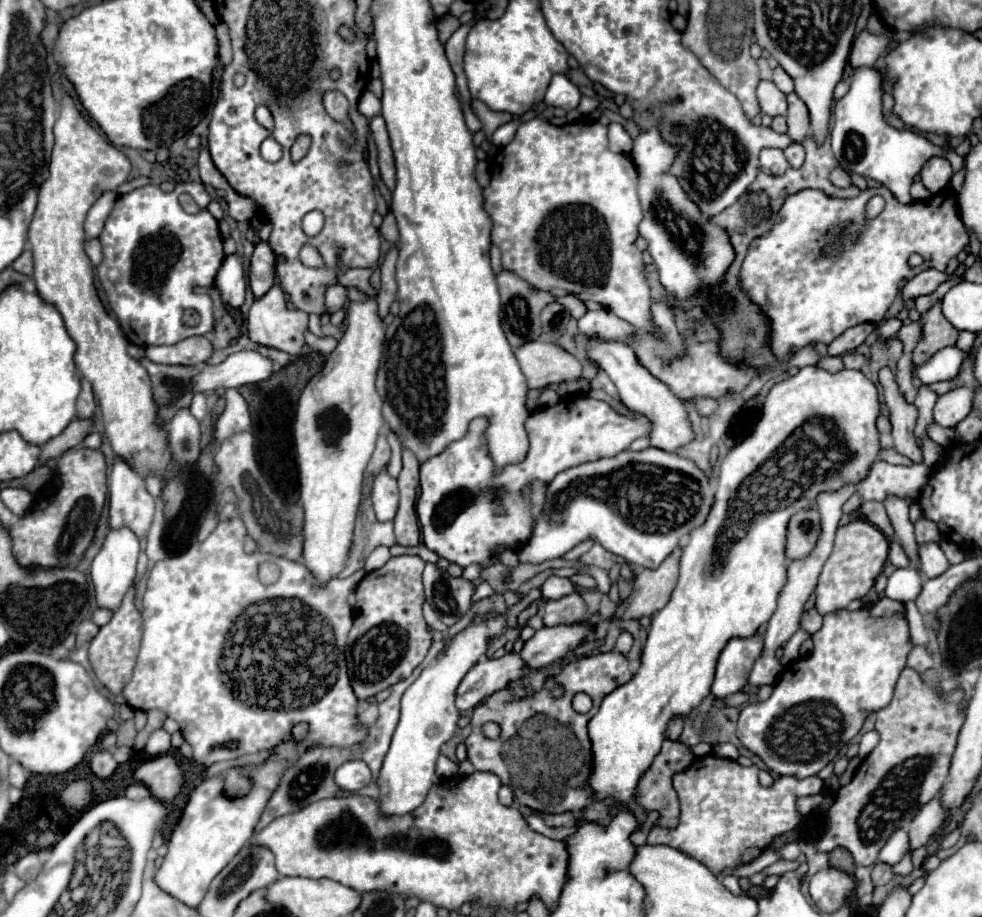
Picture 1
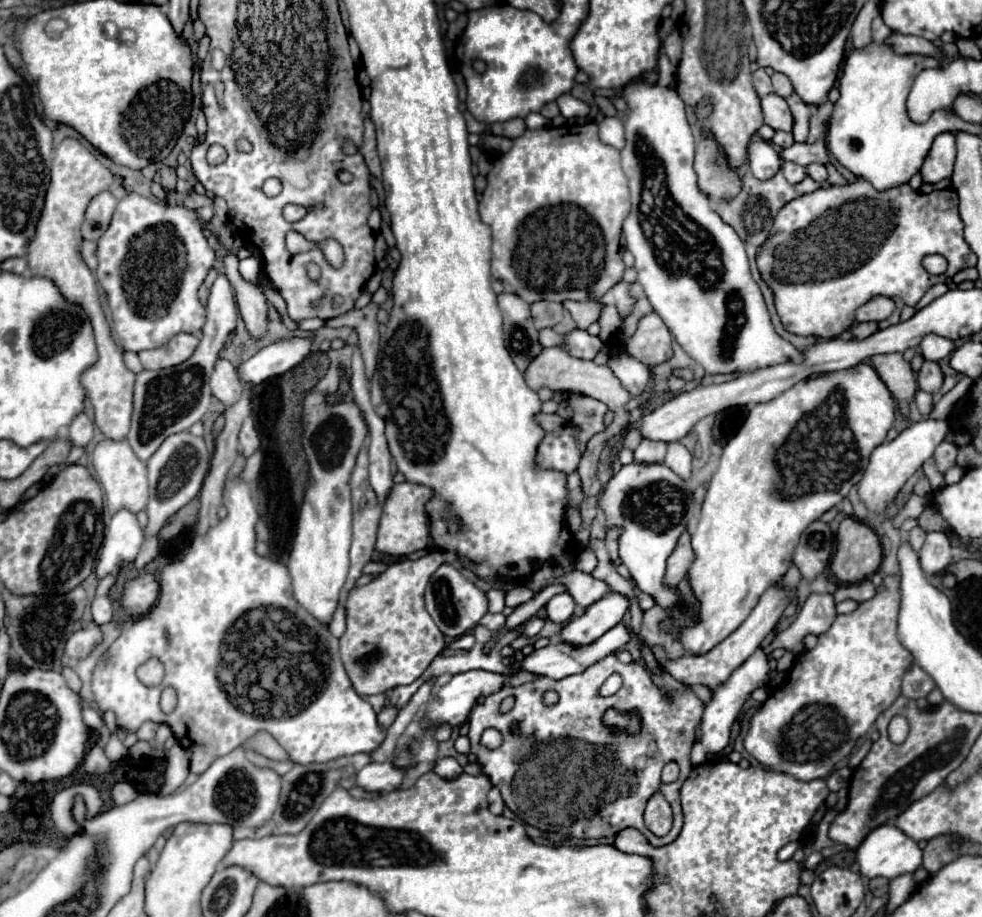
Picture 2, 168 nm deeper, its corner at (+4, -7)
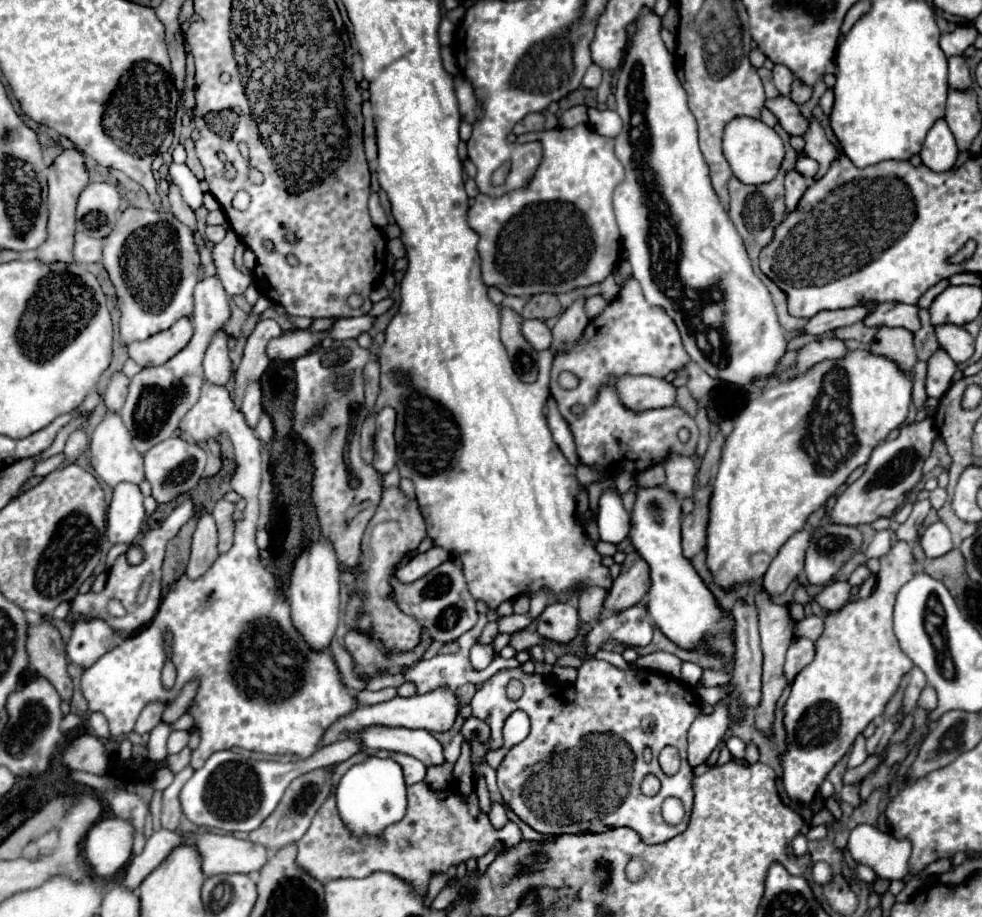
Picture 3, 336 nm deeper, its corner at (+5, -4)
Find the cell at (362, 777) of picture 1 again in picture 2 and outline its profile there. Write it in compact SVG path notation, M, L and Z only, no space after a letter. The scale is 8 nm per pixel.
M369 763L355 775L355 787L369 793L389 793L395 791L403 781L403 771L393 767L393 763Z

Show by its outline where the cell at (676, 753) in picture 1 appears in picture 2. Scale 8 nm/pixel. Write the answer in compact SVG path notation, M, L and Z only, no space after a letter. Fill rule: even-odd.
M611 653L611 655L607 655L605 659L593 663L591 667L587 667L583 673L569 675L569 677L565 677L565 679L561 679L561 681L543 677L543 679L537 679L537 681L533 681L533 683L525 683L525 685L521 685L521 687L503 687L501 691L489 695L483 703L475 705L473 711L471 711L471 715L469 715L469 725L471 725L471 729L469 729L469 741L471 741L471 753L477 755L477 763L479 763L481 771L483 771L483 773L491 779L491 783L501 791L505 805L507 805L519 819L523 819L525 823L529 823L529 825L533 825L533 827L537 827L537 829L543 829L543 831L557 831L557 833L571 835L571 837L595 837L595 839L615 835L615 833L619 833L619 831L623 831L623 829L627 829L627 827L635 827L635 829L639 829L639 831L649 839L651 845L663 847L663 845L669 845L669 843L679 835L681 825L683 825L681 803L679 803L679 789L681 789L683 781L687 779L687 775L689 775L689 771L691 771L691 759L689 759L689 757L691 757L691 747L693 747L693 743L695 743L693 729L695 729L695 725L701 721L701 715L703 715L703 705L701 705L701 701L695 697L695 693L677 693L677 695L673 695L673 693L669 693L669 691L663 691L663 689L659 689L659 687L653 685L651 675L649 675L649 671L647 671L643 665L639 665L639 663L635 663L635 661L633 661L633 663L621 663L621 661ZM611 673L619 673L619 675L623 677L623 687L621 687L615 695L611 695L611 697L599 697L599 687L605 683L605 679L607 679ZM547 689L555 689L555 691L559 693L559 703L553 705L553 707L545 707L545 705L543 705L543 693L545 693ZM509 695L515 697L515 707L513 707L507 715L499 715L499 713L497 713L499 703L501 703L505 697L509 697ZM607 707L617 707L619 711L629 711L629 709L641 711L641 715L643 715L641 733L639 733L639 735L627 735L627 733L621 733L621 731L617 731L617 729L607 729L607 727L603 727L603 725L601 725L601 717L603 717L603 713L605 713ZM487 727L495 727L495 729L499 729L499 731L503 733L503 745L501 745L499 749L493 749L493 751L491 751L491 749L485 749L485 747L479 745L479 737L481 737L481 733L483 733ZM669 761L675 761L675 763L679 765L679 779L673 781L673 783L663 785L659 777L661 777L661 769L663 769ZM655 791L663 791L665 799L667 799L667 801L671 803L671 807L673 807L673 829L671 829L665 837L653 835L653 833L647 829L647 825L643 823L645 803L647 803L647 799L649 799Z

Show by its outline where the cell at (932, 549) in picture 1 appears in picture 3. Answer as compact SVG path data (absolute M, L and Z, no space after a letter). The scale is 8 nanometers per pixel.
M938 520L934 524L930 524L922 536L922 548L926 552L928 558L938 558L938 556L944 556L946 552L952 550L952 538L950 538L950 530L948 526Z

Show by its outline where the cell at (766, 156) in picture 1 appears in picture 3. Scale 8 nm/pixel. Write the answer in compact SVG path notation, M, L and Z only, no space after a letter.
M738 116L736 120L730 120L724 128L722 136L722 152L726 162L730 164L734 176L742 184L766 184L768 180L774 180L774 176L780 170L780 164L784 160L784 142L776 134L774 128L764 124L762 120L752 120L748 116Z

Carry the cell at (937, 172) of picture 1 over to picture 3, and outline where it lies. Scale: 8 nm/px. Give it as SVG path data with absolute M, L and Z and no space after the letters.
M940 118L930 128L930 132L924 140L924 146L920 150L920 158L930 170L946 172L954 166L956 156L958 156L958 146L956 146L954 134L950 132L948 124Z

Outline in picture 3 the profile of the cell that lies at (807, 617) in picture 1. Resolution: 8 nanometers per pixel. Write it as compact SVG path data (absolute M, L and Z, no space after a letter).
M838 580L838 582L834 582L834 584L826 586L826 588L822 588L822 590L814 596L814 600L816 600L822 608L834 612L834 610L840 610L840 608L850 600L850 588L852 588L852 586L850 586L846 580Z

